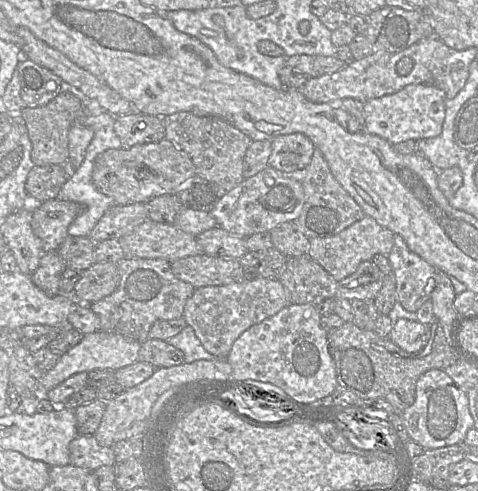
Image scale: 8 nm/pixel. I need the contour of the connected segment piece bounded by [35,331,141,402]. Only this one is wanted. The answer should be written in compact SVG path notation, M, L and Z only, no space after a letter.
M96 331L84 334L82 340L77 345L60 355L55 366L43 374L35 387L36 402L46 399L49 390L74 374L92 370L116 371L135 363L138 361L140 347L141 342L138 340L112 332Z

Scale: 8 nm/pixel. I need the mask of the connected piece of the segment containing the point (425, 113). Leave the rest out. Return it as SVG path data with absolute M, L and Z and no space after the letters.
M410 84L394 94L363 103L364 131L383 138L391 145L439 136L445 120L446 100L445 92L435 86Z

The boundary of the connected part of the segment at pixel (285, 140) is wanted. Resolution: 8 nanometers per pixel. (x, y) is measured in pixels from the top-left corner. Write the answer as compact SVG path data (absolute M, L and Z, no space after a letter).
M301 133L280 135L271 140L268 166L283 173L304 169L311 162L315 146Z

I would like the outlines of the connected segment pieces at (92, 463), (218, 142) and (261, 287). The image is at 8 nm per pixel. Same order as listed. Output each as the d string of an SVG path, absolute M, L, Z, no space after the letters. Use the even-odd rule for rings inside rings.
M78 435L69 444L69 464L96 470L105 465L115 465L115 455L112 447L99 445L94 435Z
M178 112L164 117L165 138L188 154L196 176L216 184L228 192L241 183L243 162L252 140L227 120L210 116L197 116L189 112Z
M257 277L251 281L196 288L184 306L183 317L210 354L226 358L234 341L245 330L275 315L288 304L291 303L287 303L286 291L278 279Z

